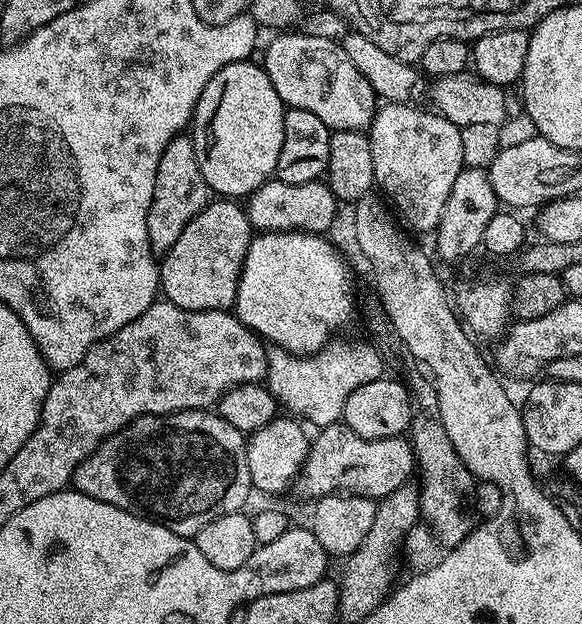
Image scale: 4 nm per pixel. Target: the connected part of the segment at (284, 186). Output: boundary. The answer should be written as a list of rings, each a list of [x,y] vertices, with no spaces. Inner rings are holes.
[[[278,179],[266,181],[258,190],[254,190],[246,200],[248,220],[257,233],[262,232],[311,232],[327,233],[327,228],[336,220],[336,195],[323,179],[310,182],[282,182]]]

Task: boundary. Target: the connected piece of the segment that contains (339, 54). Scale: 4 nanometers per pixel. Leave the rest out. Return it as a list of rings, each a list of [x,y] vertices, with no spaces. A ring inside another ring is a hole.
[[[289,30],[273,37],[264,52],[262,67],[285,106],[310,110],[310,114],[322,118],[328,128],[338,132],[364,132],[371,128],[378,107],[376,91],[362,74],[358,74],[358,66],[346,58],[337,41],[306,36],[299,30]]]

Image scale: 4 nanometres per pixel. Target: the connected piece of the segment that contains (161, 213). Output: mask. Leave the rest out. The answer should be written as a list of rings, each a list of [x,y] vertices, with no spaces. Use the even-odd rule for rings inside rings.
[[[191,135],[175,136],[170,146],[164,148],[158,162],[158,174],[154,178],[154,198],[150,202],[150,214],[146,220],[146,234],[150,234],[153,253],[163,254],[178,242],[182,230],[210,202],[210,189],[202,170],[198,170],[198,154],[194,150]]]

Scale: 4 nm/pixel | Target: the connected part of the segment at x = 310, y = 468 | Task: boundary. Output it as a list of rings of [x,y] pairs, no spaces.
[[[343,422],[330,424],[319,429],[311,441],[308,457],[294,481],[295,491],[304,496],[319,498],[333,494],[351,494],[369,498],[383,498],[409,483],[416,468],[416,456],[411,443],[404,436],[367,440]]]

